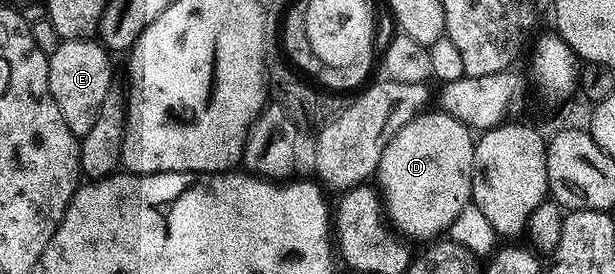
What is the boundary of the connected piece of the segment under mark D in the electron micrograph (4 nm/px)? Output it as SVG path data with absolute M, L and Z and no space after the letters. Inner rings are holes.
M441 111L430 112L419 113L390 138L376 174L376 181L384 196L384 207L388 212L389 220L407 238L434 236L437 238L445 234L460 211L472 201L475 134L470 126L460 123L460 119L452 115Z

